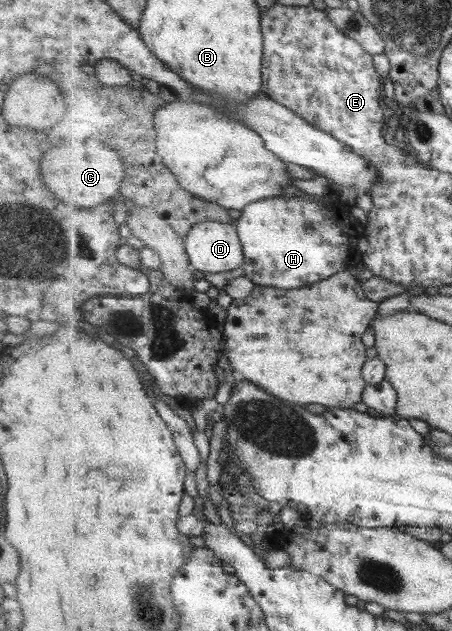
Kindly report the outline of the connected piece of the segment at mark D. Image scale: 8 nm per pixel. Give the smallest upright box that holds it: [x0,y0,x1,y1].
[184,221,243,274]

